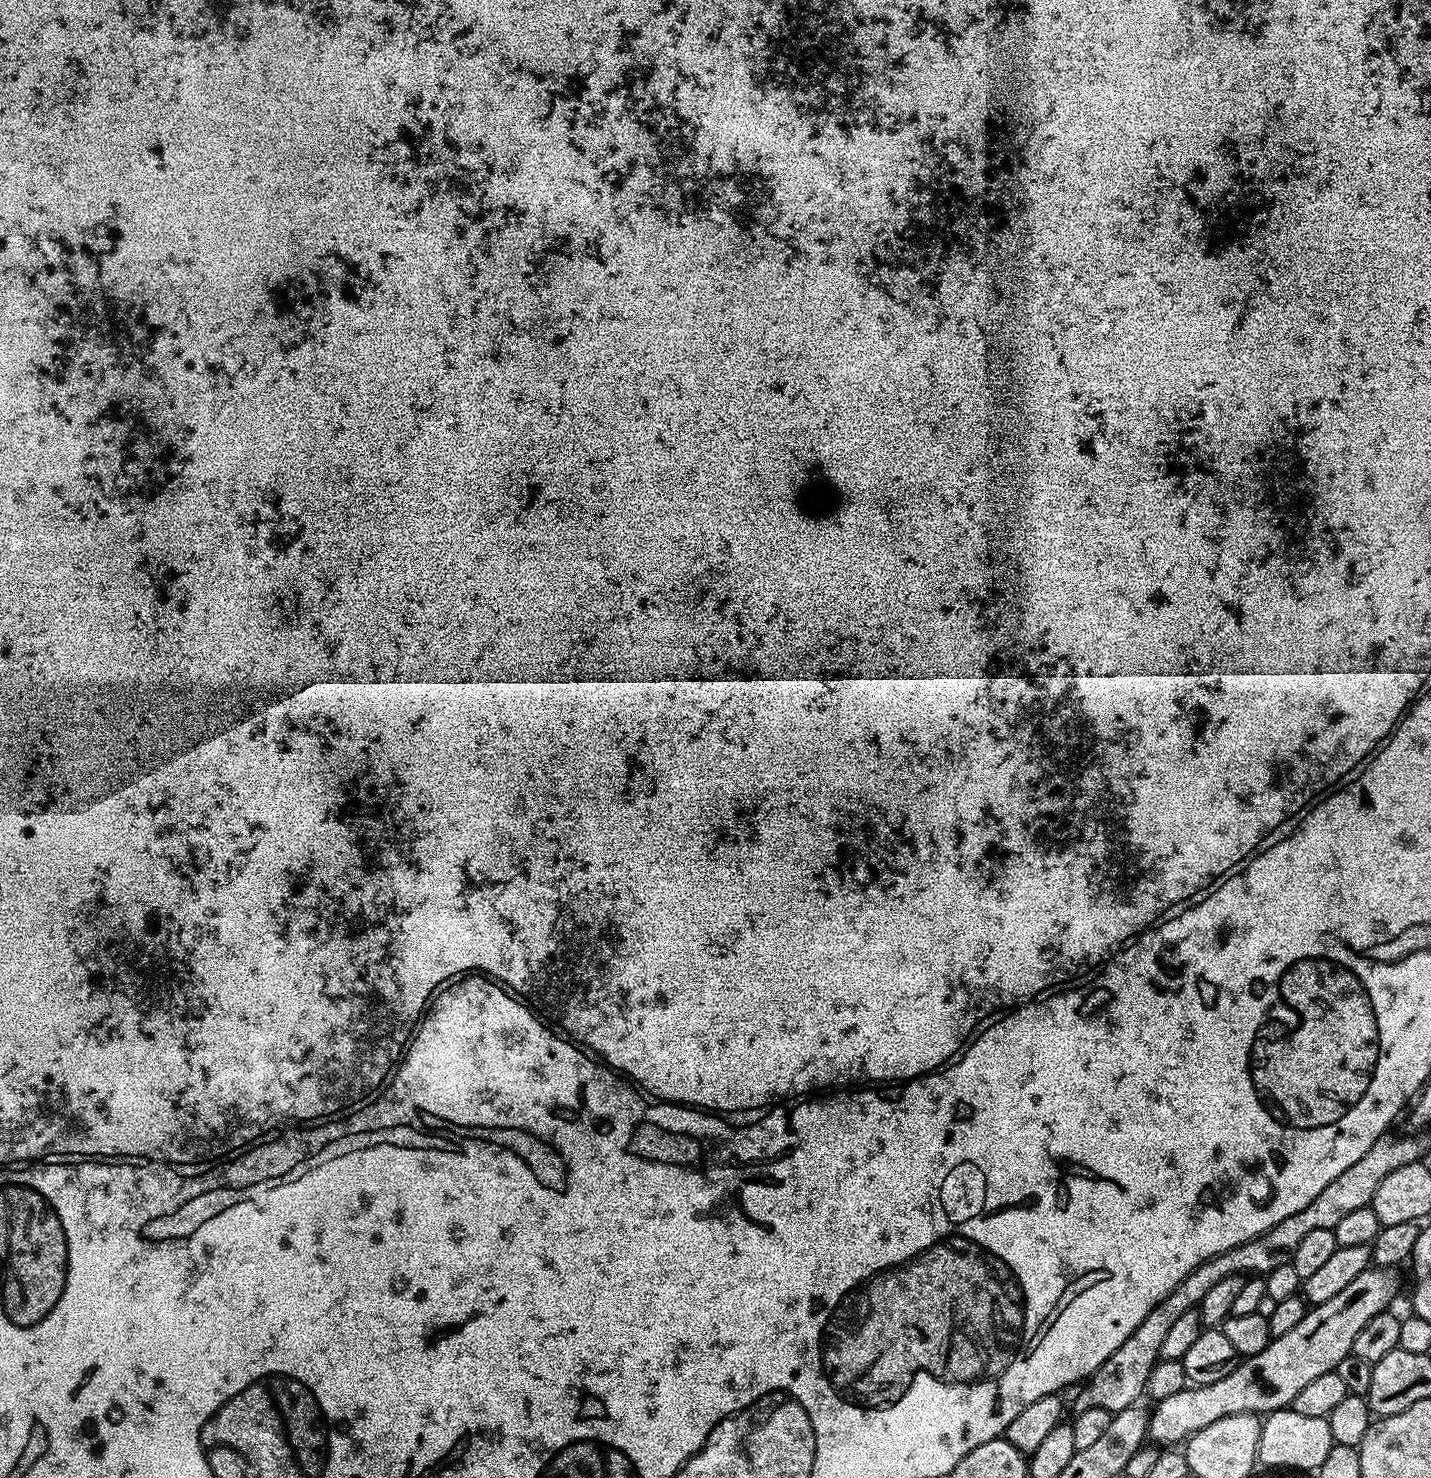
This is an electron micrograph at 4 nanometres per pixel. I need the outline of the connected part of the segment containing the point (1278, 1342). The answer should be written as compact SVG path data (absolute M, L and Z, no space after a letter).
M1369 1267L1368 1271L1358 1274L1346 1290L1330 1298L1330 1302L1309 1307L1294 1330L1272 1339L1266 1350L1257 1356L1241 1359L1226 1378L1213 1384L1185 1386L1178 1394L1170 1394L1170 1398L1155 1401L1156 1409L1151 1409L1146 1425L1147 1439L1160 1446L1176 1446L1223 1416L1247 1412L1271 1414L1287 1409L1292 1399L1309 1382L1314 1382L1314 1378L1334 1372L1338 1362L1351 1353L1358 1330L1362 1330L1374 1314L1391 1305L1388 1303L1396 1296L1396 1280L1392 1275L1391 1271Z

